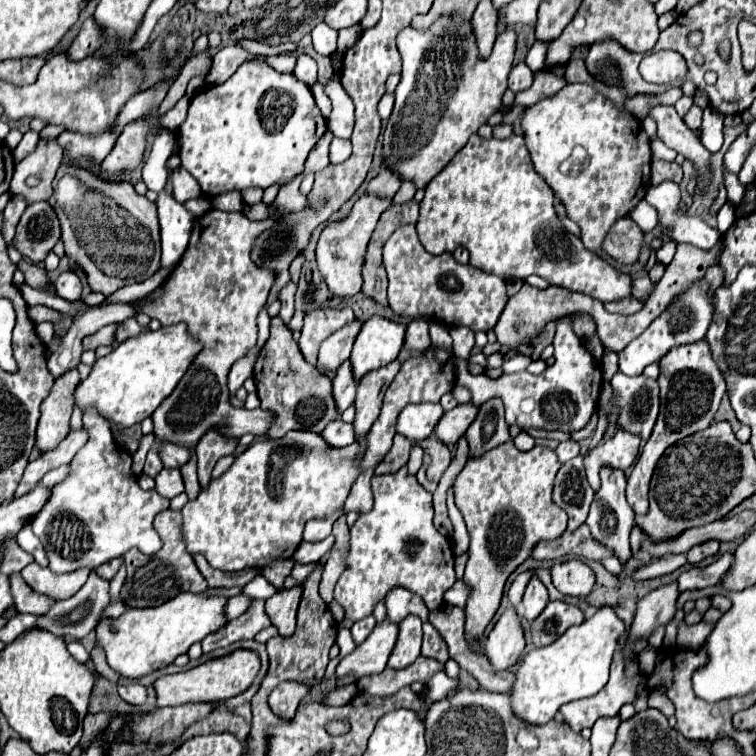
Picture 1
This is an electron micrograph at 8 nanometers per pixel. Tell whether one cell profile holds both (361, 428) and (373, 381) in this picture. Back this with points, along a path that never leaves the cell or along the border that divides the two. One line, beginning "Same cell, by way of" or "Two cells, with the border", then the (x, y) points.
Same cell, by way of (367, 405)

